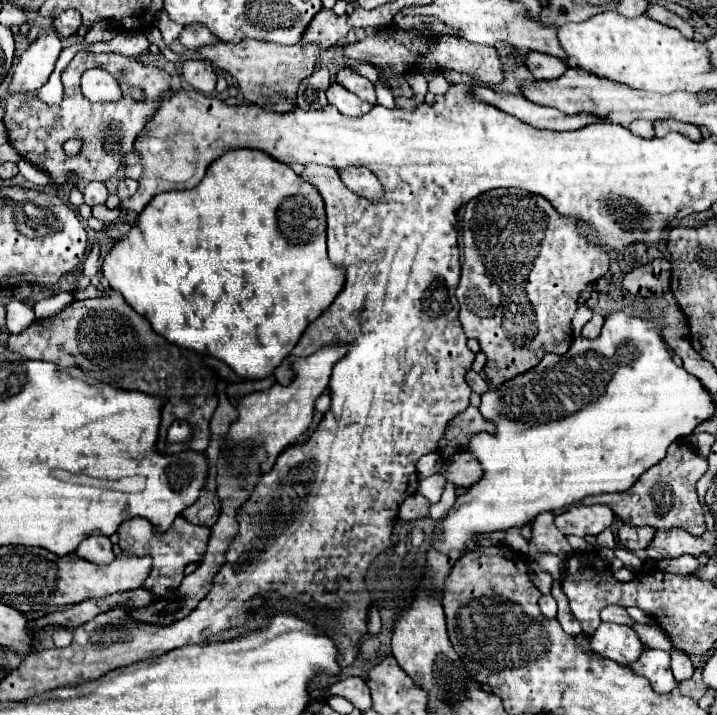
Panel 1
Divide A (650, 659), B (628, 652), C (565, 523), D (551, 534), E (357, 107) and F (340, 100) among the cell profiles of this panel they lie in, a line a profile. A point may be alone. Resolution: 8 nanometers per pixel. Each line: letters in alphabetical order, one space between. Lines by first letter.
A
B
C
D
E F

